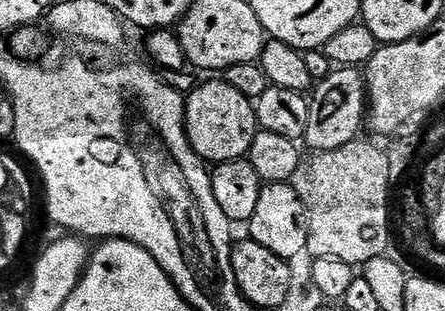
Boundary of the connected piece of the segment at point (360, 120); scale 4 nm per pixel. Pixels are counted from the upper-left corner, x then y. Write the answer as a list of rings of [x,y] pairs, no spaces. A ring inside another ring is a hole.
[[[335,68],[324,79],[316,81],[309,94],[309,118],[302,136],[308,151],[320,154],[345,148],[345,144],[360,137],[359,129],[365,126],[369,109],[367,105],[367,83],[364,75],[355,68]]]

